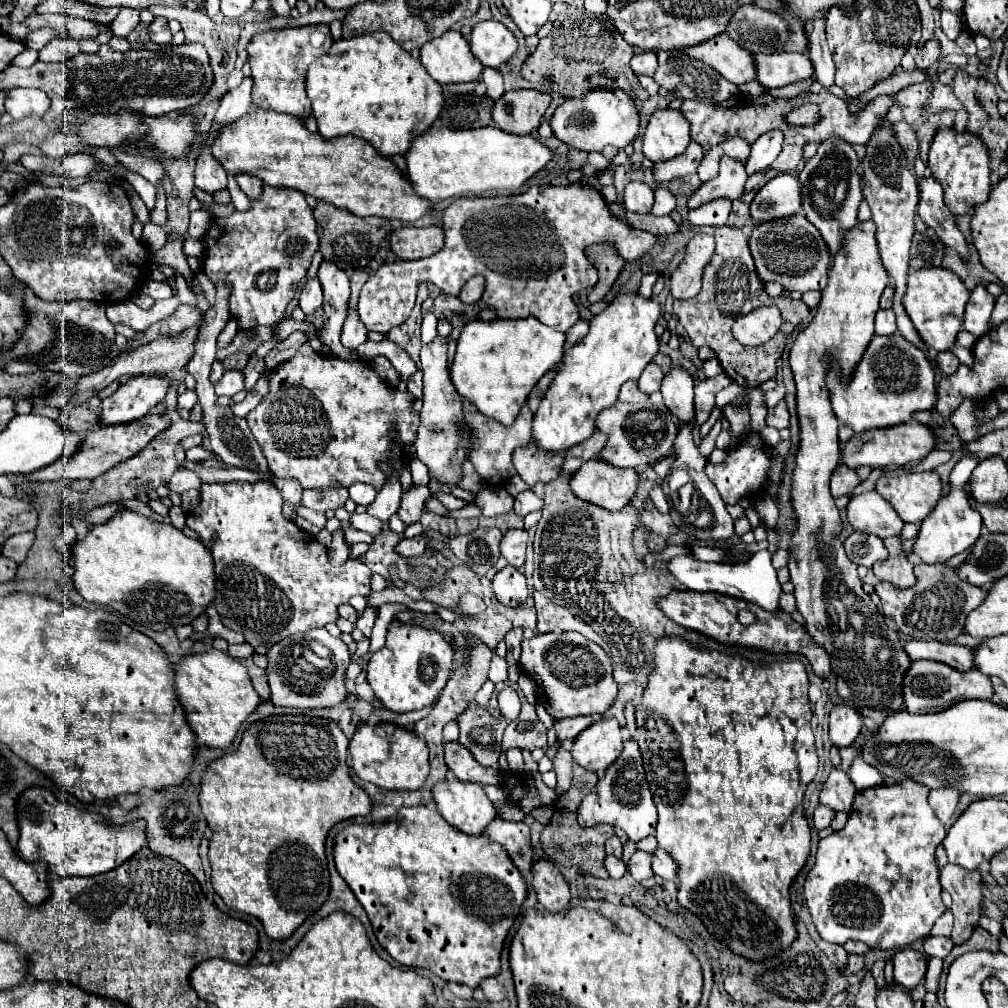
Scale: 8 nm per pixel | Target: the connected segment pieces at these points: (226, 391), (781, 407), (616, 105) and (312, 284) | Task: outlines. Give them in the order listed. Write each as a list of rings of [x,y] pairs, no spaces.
[[[229,370],[225,376],[215,384],[215,394],[217,396],[235,396],[237,392],[243,390],[243,372],[241,370]]]
[[[781,400],[775,408],[771,408],[765,422],[767,422],[767,426],[773,426],[777,430],[787,428],[789,426],[789,410],[787,410],[787,404]]]
[[[591,90],[583,98],[565,98],[565,102],[553,112],[551,120],[551,130],[553,134],[585,152],[601,152],[605,146],[617,146],[625,148],[637,138],[639,130],[639,114],[633,104],[633,100],[621,90]]]
[[[307,280],[299,296],[299,308],[305,314],[315,314],[321,308],[321,304],[323,304],[323,294],[321,294],[319,280]]]

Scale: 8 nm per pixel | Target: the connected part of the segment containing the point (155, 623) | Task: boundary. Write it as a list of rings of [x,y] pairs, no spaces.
[[[131,510],[115,514],[105,524],[97,524],[87,534],[87,538],[79,540],[73,548],[73,568],[75,588],[85,600],[109,606],[121,612],[125,618],[151,630],[191,624],[193,618],[203,614],[205,608],[213,602],[217,582],[213,554],[209,554],[209,548],[205,548],[199,540],[185,536],[171,524],[159,524]]]

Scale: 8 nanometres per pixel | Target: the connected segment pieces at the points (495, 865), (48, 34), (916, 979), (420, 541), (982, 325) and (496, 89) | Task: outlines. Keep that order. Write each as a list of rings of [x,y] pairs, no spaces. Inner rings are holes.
[[[417,806],[417,808],[401,808],[397,818],[389,824],[351,824],[349,828],[345,828],[343,832],[339,832],[335,836],[333,854],[335,854],[335,864],[337,864],[341,878],[349,884],[355,898],[365,908],[379,944],[389,952],[389,956],[393,960],[397,960],[399,964],[409,966],[409,968],[431,970],[435,976],[443,978],[445,982],[457,982],[457,984],[465,984],[469,988],[477,988],[481,984],[481,980],[497,976],[501,972],[499,960],[501,960],[501,950],[503,950],[505,938],[507,938],[511,926],[515,924],[515,918],[519,916],[521,904],[527,898],[527,884],[521,878],[517,866],[513,866],[513,860],[509,858],[507,850],[501,844],[489,840],[485,834],[469,836],[461,830],[453,830],[453,826],[449,826],[449,822],[445,822],[445,818],[441,818],[441,814],[437,814],[435,806]]]
[[[37,30],[37,32],[31,32],[23,42],[27,48],[33,48],[33,50],[41,50],[45,46],[45,42],[51,42],[55,36],[55,32],[51,30]]]
[[[913,948],[899,950],[893,958],[893,964],[895,964],[895,980],[903,984],[907,990],[913,990],[927,972],[927,958]]]
[[[425,536],[403,538],[403,540],[397,544],[397,548],[395,548],[395,552],[401,554],[401,556],[405,556],[405,558],[409,558],[409,556],[421,556],[425,550],[427,550],[427,540],[425,540]]]
[[[975,286],[965,308],[963,328],[975,334],[977,338],[989,332],[989,318],[991,318],[993,306],[995,306],[995,298],[983,286]]]
[[[485,68],[483,70],[483,82],[487,84],[487,98],[491,98],[491,100],[497,100],[497,98],[501,98],[501,94],[505,92],[503,90],[503,78],[501,78],[501,74],[499,74],[499,70],[495,70],[495,68]]]

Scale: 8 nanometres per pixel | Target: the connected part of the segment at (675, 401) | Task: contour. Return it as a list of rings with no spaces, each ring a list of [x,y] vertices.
[[[671,368],[665,374],[661,394],[665,406],[679,422],[689,422],[691,426],[695,424],[693,378],[683,368]]]

